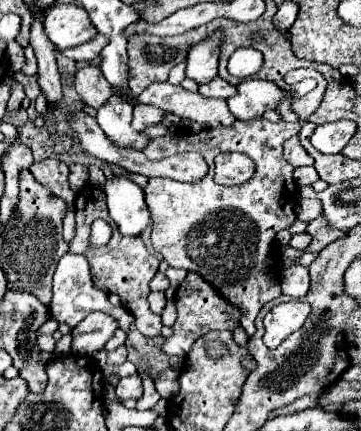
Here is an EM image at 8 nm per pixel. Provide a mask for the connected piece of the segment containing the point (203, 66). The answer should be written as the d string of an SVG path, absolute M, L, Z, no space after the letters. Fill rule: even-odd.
M217 30L211 38L201 40L189 50L187 56L187 76L193 78L197 84L211 82L217 76L217 62L219 50L223 42L223 32Z

